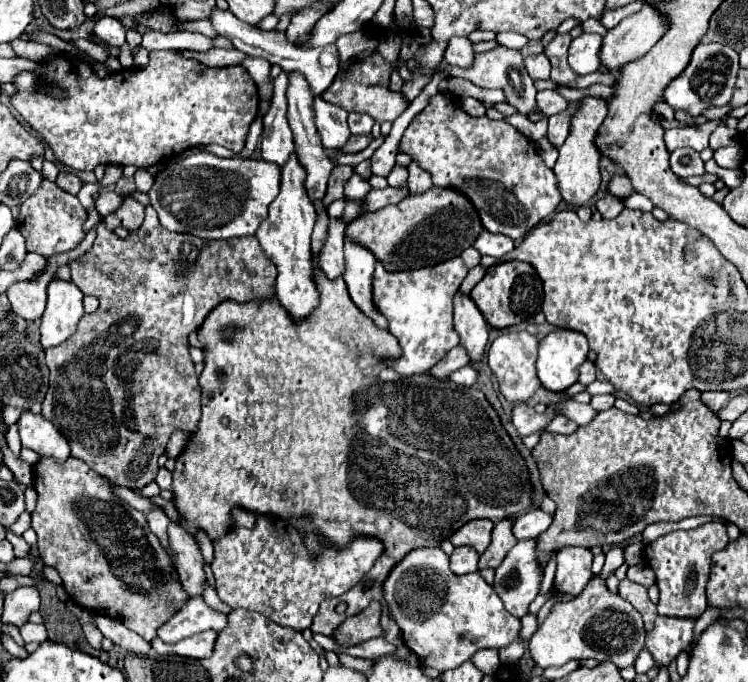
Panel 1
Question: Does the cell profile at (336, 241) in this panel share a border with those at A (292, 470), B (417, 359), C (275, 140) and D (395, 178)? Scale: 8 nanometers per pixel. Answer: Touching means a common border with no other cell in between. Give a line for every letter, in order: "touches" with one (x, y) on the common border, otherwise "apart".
A: touches (329, 278)
B: apart
C: apart
D: apart

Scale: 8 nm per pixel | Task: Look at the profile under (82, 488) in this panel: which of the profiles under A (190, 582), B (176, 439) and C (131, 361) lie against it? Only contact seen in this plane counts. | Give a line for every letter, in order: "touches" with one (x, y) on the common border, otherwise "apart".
A: touches (180, 583)
B: apart
C: touches (90, 467)

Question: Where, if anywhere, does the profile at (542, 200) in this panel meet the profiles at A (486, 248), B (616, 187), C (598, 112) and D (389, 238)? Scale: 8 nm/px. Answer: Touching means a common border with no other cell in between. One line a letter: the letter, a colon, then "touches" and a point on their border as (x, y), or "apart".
A: touches (500, 234)
B: apart
C: touches (557, 183)
D: touches (468, 200)

